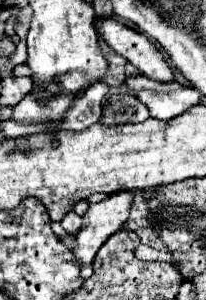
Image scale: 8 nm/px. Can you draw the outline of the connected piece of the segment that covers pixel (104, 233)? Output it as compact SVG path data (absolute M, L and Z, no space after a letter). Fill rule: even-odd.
M119 191L107 197L101 203L89 205L87 215L83 217L83 227L75 235L77 247L73 255L81 263L91 263L99 247L119 229L123 229L125 221L129 219L129 209L133 205L131 191Z

